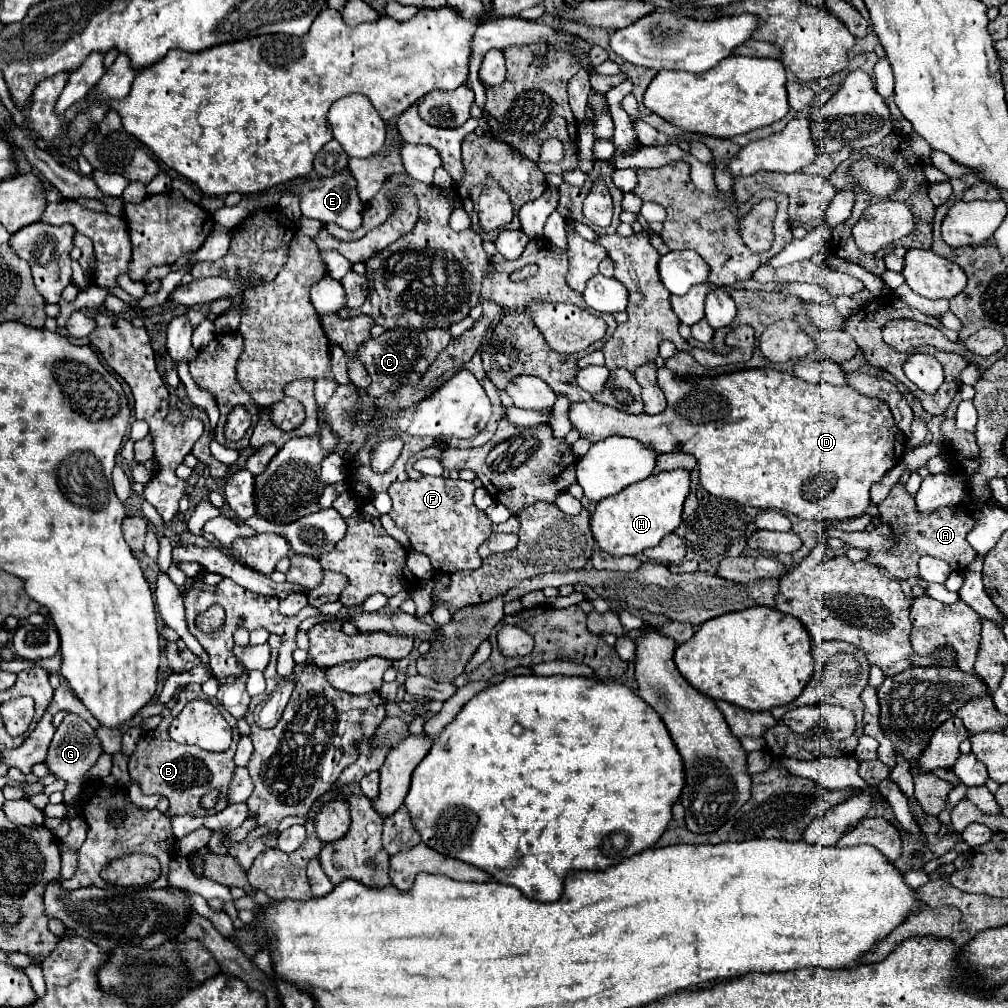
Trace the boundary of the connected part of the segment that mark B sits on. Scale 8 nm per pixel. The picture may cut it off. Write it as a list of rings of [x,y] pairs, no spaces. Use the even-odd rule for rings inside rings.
[[[217,704],[216,707],[234,730],[232,746],[226,752],[208,752],[208,750],[200,750],[196,746],[178,746],[176,742],[172,742],[172,738],[168,738],[168,726],[172,720],[166,720],[164,728],[154,728],[154,730],[146,732],[138,740],[136,752],[130,756],[132,778],[138,780],[142,792],[160,794],[170,800],[170,808],[166,814],[168,818],[172,818],[172,816],[208,816],[208,814],[222,812],[228,806],[228,786],[230,786],[232,772],[236,770],[234,752],[236,752],[236,742],[240,740],[240,732],[236,726],[236,720],[232,718],[231,714],[220,704]],[[212,788],[218,788],[222,792],[220,802],[214,810],[204,810],[204,808],[200,808],[200,798],[206,792],[210,792]]]

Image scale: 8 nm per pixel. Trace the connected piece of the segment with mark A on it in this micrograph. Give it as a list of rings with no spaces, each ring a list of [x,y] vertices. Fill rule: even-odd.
[[[898,482],[886,500],[878,504],[880,510],[880,524],[874,530],[861,532],[844,532],[835,528],[827,528],[824,531],[825,537],[840,538],[852,548],[866,548],[868,562],[874,562],[876,566],[888,568],[892,576],[918,576],[918,560],[926,554],[938,556],[952,564],[956,572],[964,572],[968,564],[978,556],[976,550],[968,544],[966,534],[974,528],[976,520],[972,514],[968,514],[960,504],[958,506],[944,506],[940,510],[922,514],[916,508],[914,496],[906,492],[906,486]],[[904,554],[904,556],[898,556]]]

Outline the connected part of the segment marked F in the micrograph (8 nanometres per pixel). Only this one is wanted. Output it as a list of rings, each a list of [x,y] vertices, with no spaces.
[[[446,476],[394,482],[388,488],[392,498],[390,518],[408,534],[412,548],[430,558],[436,572],[452,574],[458,570],[476,570],[482,564],[476,550],[490,536],[492,522],[488,522],[488,516],[474,506],[474,490],[476,486],[472,482],[452,480]]]

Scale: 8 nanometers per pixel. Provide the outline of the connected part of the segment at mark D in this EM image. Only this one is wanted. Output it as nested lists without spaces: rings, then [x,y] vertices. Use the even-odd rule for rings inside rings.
[[[660,368],[658,370],[658,382],[670,382],[670,402],[668,408],[658,414],[658,416],[650,416],[650,414],[640,414],[640,416],[632,416],[632,414],[624,414],[612,406],[600,404],[596,400],[592,402],[580,402],[580,404],[572,404],[570,406],[570,422],[580,430],[580,436],[598,442],[604,440],[608,436],[628,436],[634,438],[646,446],[650,446],[652,450],[656,450],[656,454],[662,452],[688,452],[692,456],[696,456],[698,464],[700,464],[700,484],[704,490],[708,490],[712,496],[718,498],[726,498],[726,500],[736,500],[740,504],[746,506],[754,506],[754,508],[762,508],[762,510],[782,510],[782,512],[790,512],[798,518],[804,520],[814,520],[814,522],[826,522],[826,520],[844,520],[844,518],[858,518],[866,512],[868,504],[870,504],[870,486],[880,482],[882,476],[894,468],[906,450],[906,436],[896,428],[892,412],[888,408],[888,404],[884,400],[874,400],[862,394],[856,394],[856,390],[852,390],[850,386],[832,386],[832,384],[808,384],[808,382],[800,382],[798,378],[792,378],[792,374],[786,372],[776,372],[776,370],[740,370],[734,374],[724,374],[724,376],[716,376],[716,378],[686,378],[686,380],[678,380],[668,368]]]

